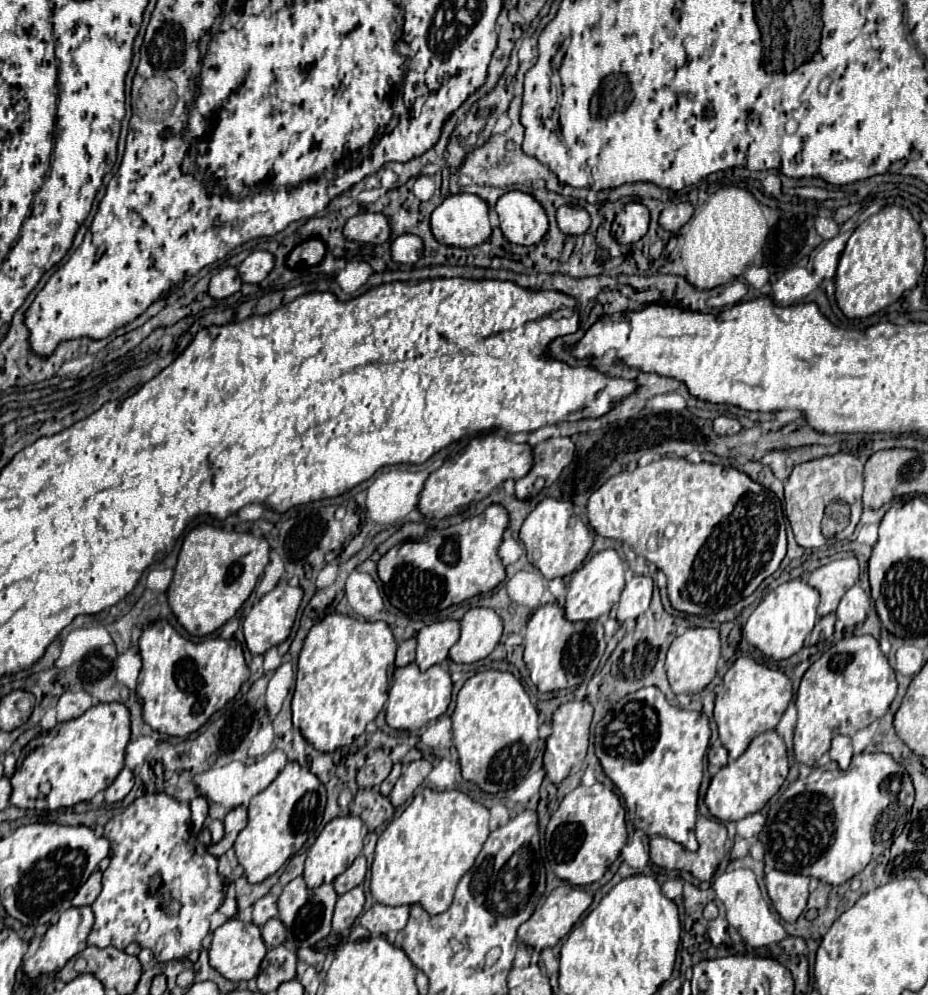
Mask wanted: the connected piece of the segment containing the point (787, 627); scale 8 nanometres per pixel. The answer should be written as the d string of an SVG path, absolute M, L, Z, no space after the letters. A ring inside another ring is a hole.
M792 579L788 583L782 583L774 591L770 591L758 607L752 611L744 625L744 635L750 645L758 647L766 657L772 657L776 661L788 659L790 655L798 653L804 645L806 635L812 631L816 623L816 609L818 609L818 591L804 583L802 579Z

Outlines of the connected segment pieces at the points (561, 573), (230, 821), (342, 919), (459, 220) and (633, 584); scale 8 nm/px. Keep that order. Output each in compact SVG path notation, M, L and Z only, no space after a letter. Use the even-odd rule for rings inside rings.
M554 497L542 499L536 505L536 509L526 517L526 521L520 529L520 539L526 545L528 561L536 569L540 569L540 573L546 579L566 577L566 575L574 573L582 565L582 561L586 559L586 555L594 543L590 529L574 513L574 505L570 501L558 501Z
M244 805L234 807L234 809L226 815L226 819L224 819L226 837L224 837L220 843L216 843L216 845L208 847L208 851L210 851L212 855L216 855L216 857L220 857L222 853L226 853L226 849L230 849L230 847L232 847L232 843L236 841L238 833L246 827L246 823L248 823L248 809L246 809Z
M358 885L352 891L338 897L332 929L336 933L346 933L350 929L350 925L356 921L356 917L362 913L362 909L364 909L364 891Z
M458 193L458 195L446 197L442 201L442 205L438 205L432 213L432 233L440 243L452 245L452 247L482 245L492 235L492 225L490 225L490 217L488 217L488 203L482 197L472 195L472 193Z
M634 575L618 601L618 621L624 623L626 619L636 619L638 615L642 615L652 599L652 587L654 581L652 577L642 577L642 575Z

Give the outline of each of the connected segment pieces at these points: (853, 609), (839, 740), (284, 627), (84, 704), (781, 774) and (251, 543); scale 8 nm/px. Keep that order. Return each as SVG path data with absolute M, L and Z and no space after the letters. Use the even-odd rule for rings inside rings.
M854 585L852 589L848 589L838 605L838 619L836 619L836 633L834 633L836 641L844 637L846 629L852 629L858 623L862 623L870 607L870 597L864 593L860 585Z
M836 735L832 739L830 747L830 757L840 765L840 769L846 769L852 759L852 741L846 735Z
M278 585L270 593L266 593L252 607L252 611L246 615L244 625L242 625L244 627L246 647L250 649L250 653L254 653L254 655L266 653L270 647L280 645L290 635L290 629L294 625L294 617L296 617L296 611L298 611L300 601L302 601L302 589L300 587Z
M76 689L76 691L66 691L60 699L58 699L58 721L70 721L80 717L84 711L88 711L92 707L92 697L84 691L84 689Z
M764 731L752 739L748 749L728 765L724 765L710 781L704 795L704 805L720 821L740 821L746 815L760 811L772 795L778 793L788 775L786 745L776 731Z
M202 523L194 527L182 543L182 551L178 555L178 565L174 569L174 579L168 587L168 603L180 621L180 625L194 637L204 637L218 627L222 627L234 613L240 609L240 605L248 599L248 595L254 591L258 577L264 573L264 567L268 565L270 545L266 539L256 539L252 533L236 533L226 531L208 523Z

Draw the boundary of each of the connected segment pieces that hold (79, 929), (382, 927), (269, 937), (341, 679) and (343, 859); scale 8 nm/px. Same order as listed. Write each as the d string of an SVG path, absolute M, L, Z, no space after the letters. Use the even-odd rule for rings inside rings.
M70 907L70 909L66 909L62 913L62 917L58 919L58 923L50 925L46 935L42 937L38 953L24 961L24 971L30 977L38 977L40 973L52 973L52 971L62 969L74 955L84 951L84 947L88 945L88 931L92 931L92 923L94 923L94 915L92 915L90 907Z
M376 903L360 917L360 925L366 927L372 935L384 935L388 931L402 931L408 923L408 917L410 917L408 905L388 907Z
M278 917L270 919L270 921L262 927L262 939L266 941L268 947L282 945L284 939L286 939L286 927L284 927L284 923L280 923Z
M330 613L322 621L318 621L304 639L292 697L292 723L298 725L304 739L312 743L318 751L330 753L338 747L350 745L358 735L362 735L366 725L374 721L374 717L388 701L394 655L396 641L386 621L360 621L340 613Z
M354 815L346 817L334 817L326 823L322 833L316 837L316 841L308 849L306 865L304 865L304 879L310 889L320 887L322 883L332 883L340 873L344 873L352 861L362 851L362 839L364 839L364 823L362 819L356 819Z

